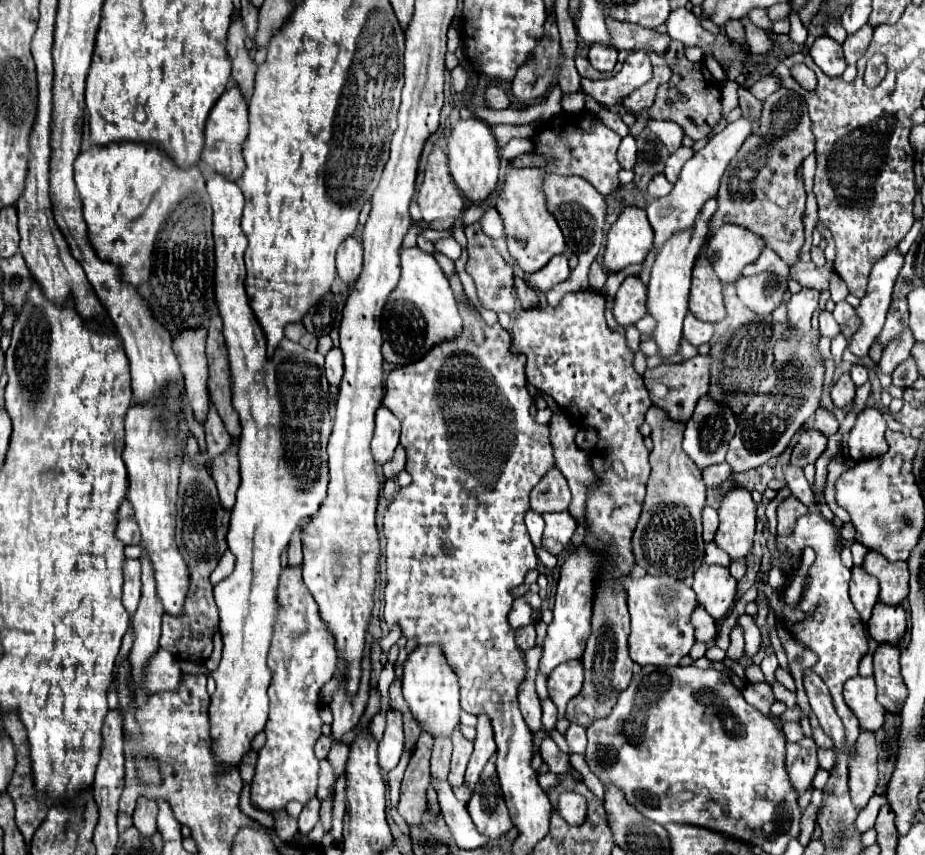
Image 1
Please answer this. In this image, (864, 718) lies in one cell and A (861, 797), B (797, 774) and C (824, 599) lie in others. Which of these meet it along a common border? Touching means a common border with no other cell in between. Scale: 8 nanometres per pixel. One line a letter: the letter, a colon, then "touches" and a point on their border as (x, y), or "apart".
A: touches (868, 730)
B: apart
C: touches (847, 704)

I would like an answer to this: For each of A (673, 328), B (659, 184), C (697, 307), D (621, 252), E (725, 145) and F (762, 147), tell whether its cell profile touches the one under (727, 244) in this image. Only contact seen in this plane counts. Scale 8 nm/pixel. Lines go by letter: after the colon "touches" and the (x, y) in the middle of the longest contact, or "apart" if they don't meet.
A: touches (707, 241)
B: apart
C: touches (713, 268)
D: apart
E: apart
F: touches (744, 228)

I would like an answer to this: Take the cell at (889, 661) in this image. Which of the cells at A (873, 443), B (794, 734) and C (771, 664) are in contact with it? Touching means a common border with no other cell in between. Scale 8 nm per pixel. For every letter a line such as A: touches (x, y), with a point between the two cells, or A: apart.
A: apart
B: apart
C: apart

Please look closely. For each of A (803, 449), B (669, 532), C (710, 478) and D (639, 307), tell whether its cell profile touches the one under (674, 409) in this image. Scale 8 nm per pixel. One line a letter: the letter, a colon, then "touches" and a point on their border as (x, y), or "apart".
A: apart
B: touches (667, 415)
C: apart
D: apart

